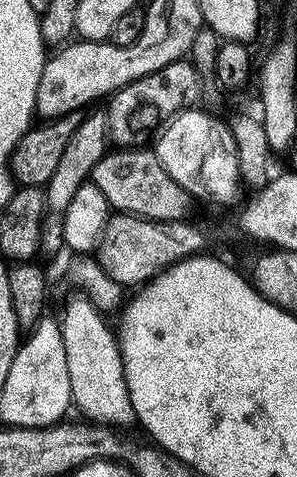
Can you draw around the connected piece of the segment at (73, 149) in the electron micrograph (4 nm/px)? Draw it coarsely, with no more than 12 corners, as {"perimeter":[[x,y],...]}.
{"perimeter":[[109,115],[71,136],[44,187],[40,253],[66,249],[65,213],[110,153]]}

